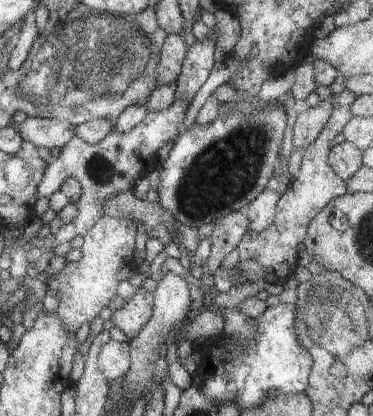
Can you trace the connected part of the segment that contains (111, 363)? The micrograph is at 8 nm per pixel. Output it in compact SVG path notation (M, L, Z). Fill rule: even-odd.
M111 339L100 350L98 365L110 383L120 380L131 366L129 344Z

